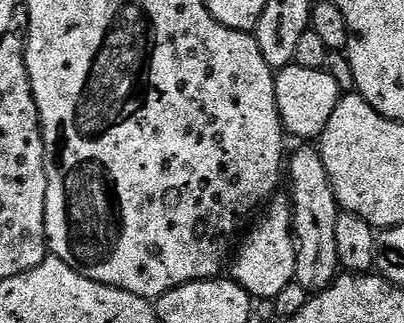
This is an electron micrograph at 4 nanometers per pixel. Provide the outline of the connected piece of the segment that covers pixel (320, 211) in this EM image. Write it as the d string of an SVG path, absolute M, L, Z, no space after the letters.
M301 146L301 149L297 153L290 155L287 160L287 184L289 180L290 188L287 189L287 195L289 197L289 203L293 210L293 240L297 244L297 265L295 266L295 283L299 286L303 286L303 290L307 290L310 294L316 294L327 290L333 284L333 281L337 279L339 275L339 250L335 250L335 222L339 215L339 209L337 206L337 199L333 193L333 187L329 184L329 179L327 178L327 170L323 166L323 158L321 157L320 151L316 147L309 148L313 146Z

